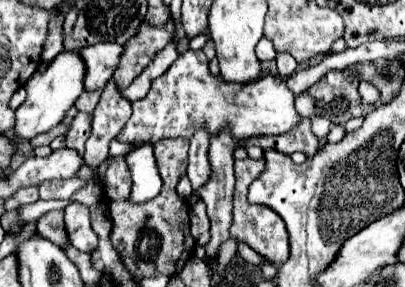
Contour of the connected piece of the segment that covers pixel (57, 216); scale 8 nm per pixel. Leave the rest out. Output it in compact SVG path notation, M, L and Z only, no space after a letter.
M51 210L51 212L47 212L39 218L37 232L43 238L47 238L47 240L55 242L57 246L65 248L68 238L65 238L67 233L64 224L64 210L55 210L55 212Z

